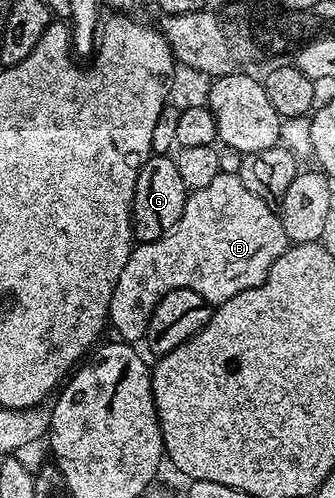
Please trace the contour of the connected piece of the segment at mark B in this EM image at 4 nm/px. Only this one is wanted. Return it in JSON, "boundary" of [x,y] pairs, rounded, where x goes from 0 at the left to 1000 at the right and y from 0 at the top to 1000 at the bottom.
{"boundary":[[[663,347],[642,353],[642,361],[618,369],[618,378],[579,382],[555,396],[546,434],[534,434],[534,450],[522,450],[522,458],[510,458],[475,482],[400,492],[379,532],[355,554],[355,570],[343,570],[343,586],[331,586],[322,653],[349,669],[340,673],[358,685],[400,691],[430,679],[445,637],[463,627],[475,602],[499,594],[499,586],[579,582],[630,610],[675,606],[690,594],[737,578],[773,574],[797,554],[809,530],[833,522],[851,500],[857,480],[836,428],[773,402],[773,394],[740,382],[707,351]]]}

